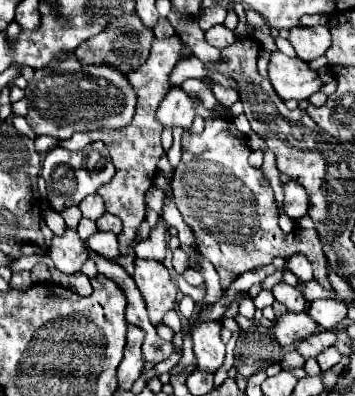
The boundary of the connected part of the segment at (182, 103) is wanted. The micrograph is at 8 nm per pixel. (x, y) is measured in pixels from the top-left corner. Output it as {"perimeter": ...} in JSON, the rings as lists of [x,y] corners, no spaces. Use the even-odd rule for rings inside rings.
{"perimeter":[[[173,86],[167,92],[167,98],[161,102],[155,118],[165,128],[191,128],[193,118],[201,116],[204,119],[212,117],[229,117],[229,114],[212,114],[203,108],[201,102],[195,102],[189,94],[185,94],[179,86]]]}

